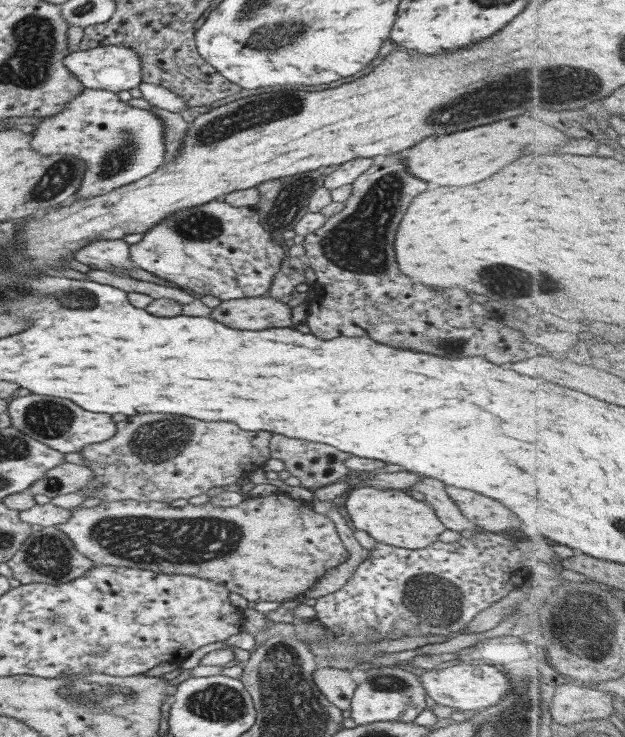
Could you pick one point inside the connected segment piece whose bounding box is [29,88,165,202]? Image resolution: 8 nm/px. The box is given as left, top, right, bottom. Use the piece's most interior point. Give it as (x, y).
(119, 144)

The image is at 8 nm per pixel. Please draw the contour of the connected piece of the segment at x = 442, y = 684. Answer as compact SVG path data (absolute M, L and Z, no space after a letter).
M453 663L448 665L442 665L439 670L429 670L425 671L421 676L420 680L422 687L424 688L427 696L433 699L434 703L437 705L443 705L454 710L481 710L481 708L489 708L493 704L497 704L505 692L509 690L509 680L503 672L499 672L499 669L495 666L487 666L487 663L477 666L477 664L457 664L455 666Z

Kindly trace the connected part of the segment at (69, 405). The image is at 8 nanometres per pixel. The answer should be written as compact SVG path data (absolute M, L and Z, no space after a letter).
M38 394L15 396L7 404L6 412L11 428L63 455L79 453L84 447L109 440L116 432L116 424L111 420L111 416L83 410L80 406L63 398Z

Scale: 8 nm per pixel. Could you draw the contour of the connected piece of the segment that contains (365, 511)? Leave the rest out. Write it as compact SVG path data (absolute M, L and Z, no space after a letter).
M369 486L357 488L347 494L344 508L355 530L364 530L376 542L397 548L425 548L437 541L439 534L446 529L429 504L414 500L404 490L376 489Z

